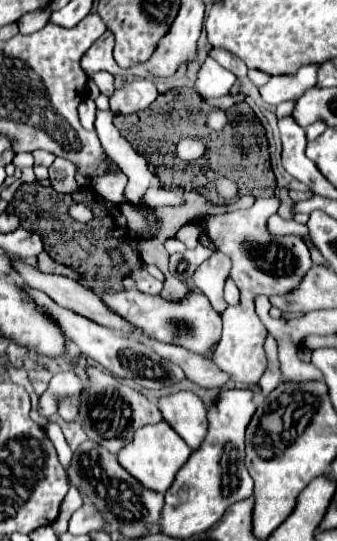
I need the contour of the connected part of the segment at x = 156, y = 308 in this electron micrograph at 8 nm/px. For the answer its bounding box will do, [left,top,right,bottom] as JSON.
[102,289,222,355]

